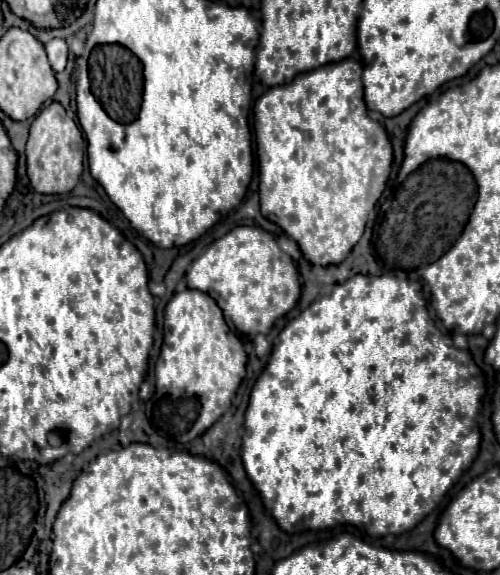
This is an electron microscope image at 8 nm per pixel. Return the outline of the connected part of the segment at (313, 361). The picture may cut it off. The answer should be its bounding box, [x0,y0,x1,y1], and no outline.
[242,273,484,536]

